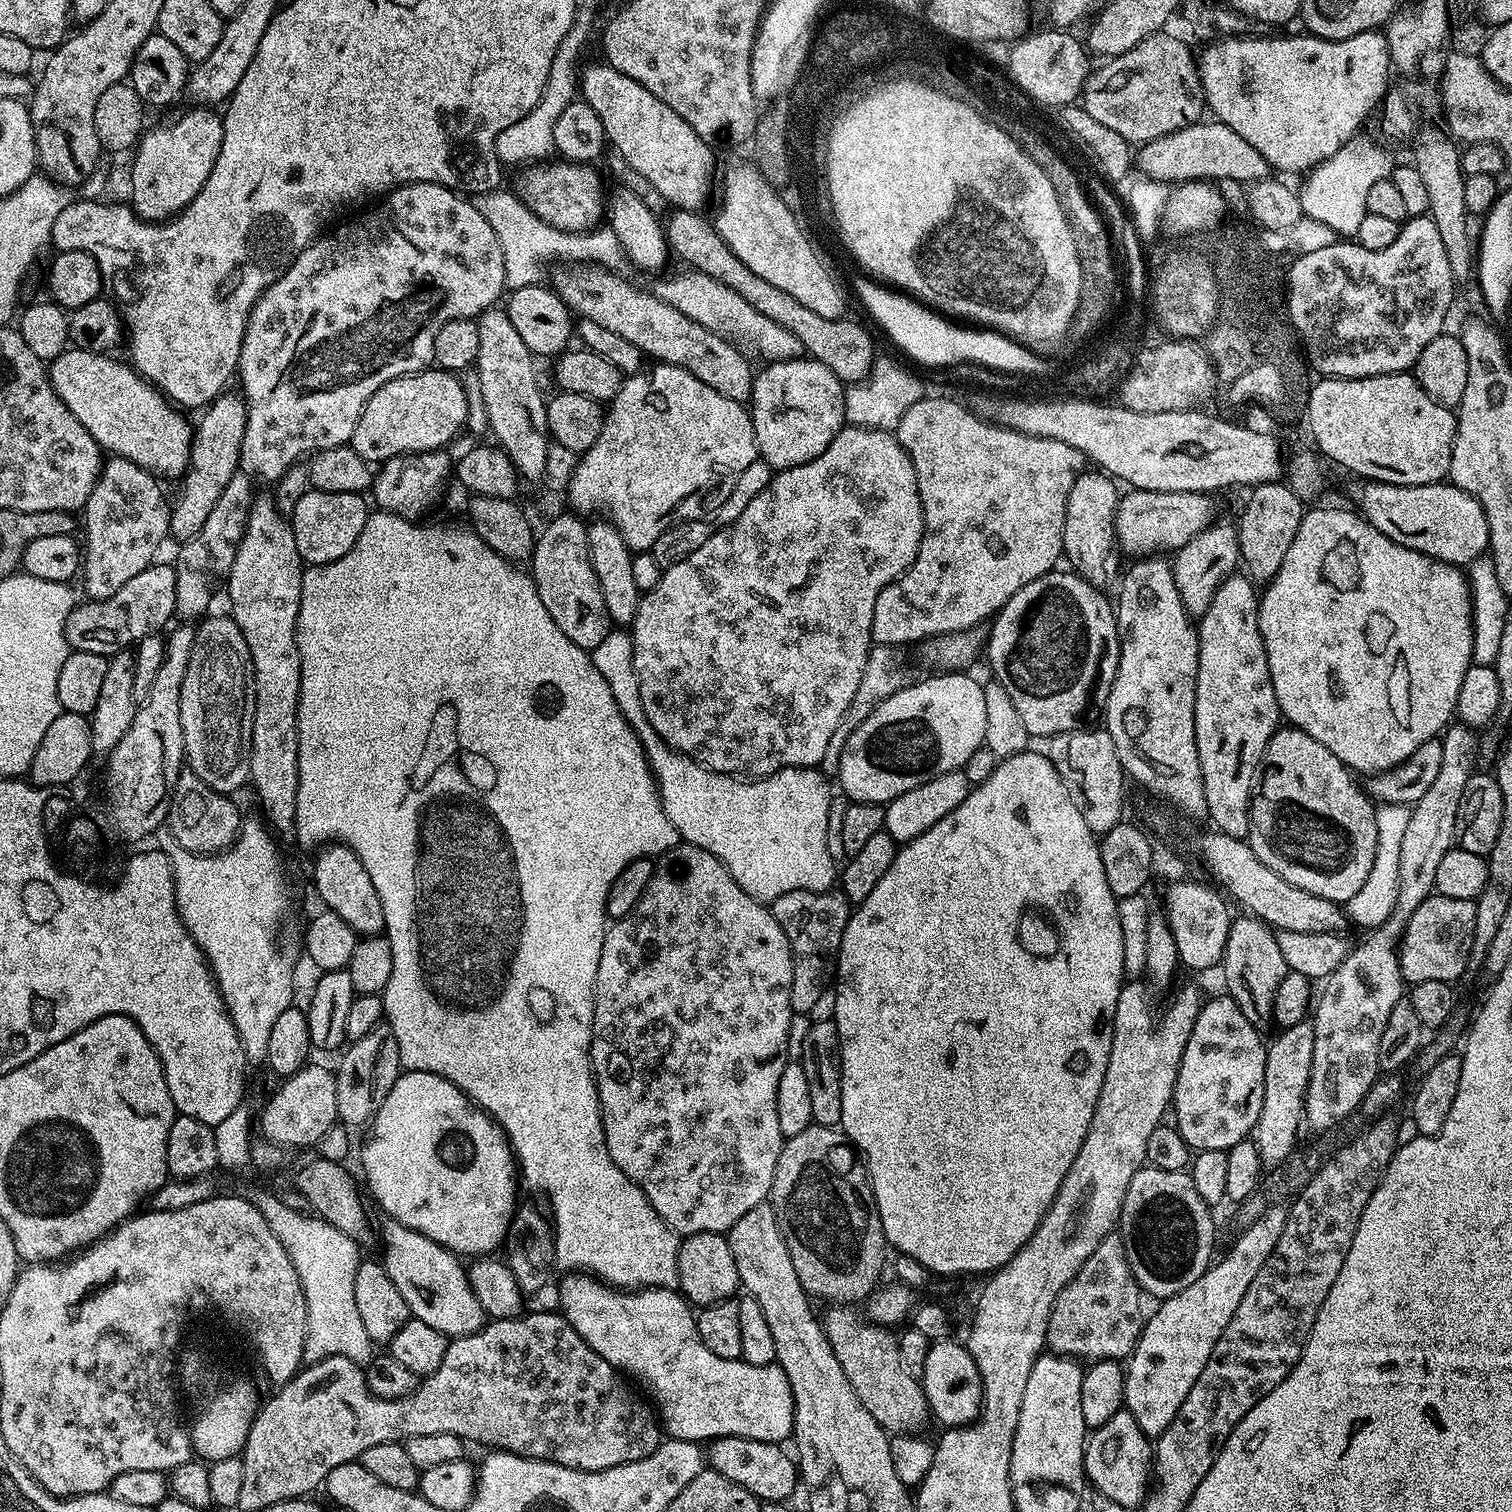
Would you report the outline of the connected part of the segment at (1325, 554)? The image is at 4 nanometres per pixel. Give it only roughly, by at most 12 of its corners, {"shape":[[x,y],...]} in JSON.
{"shape":[[1305,511],[1258,626],[1281,717],[1353,773],[1453,719],[1457,565]]}

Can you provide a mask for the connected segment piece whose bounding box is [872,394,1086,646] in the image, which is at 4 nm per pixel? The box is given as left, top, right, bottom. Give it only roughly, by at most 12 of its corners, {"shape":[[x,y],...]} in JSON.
{"shape":[[925,395],[924,511],[872,639],[991,621],[1062,560],[1086,458]]}

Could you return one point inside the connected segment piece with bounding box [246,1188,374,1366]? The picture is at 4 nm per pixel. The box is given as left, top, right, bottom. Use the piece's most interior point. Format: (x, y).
(325, 1260)

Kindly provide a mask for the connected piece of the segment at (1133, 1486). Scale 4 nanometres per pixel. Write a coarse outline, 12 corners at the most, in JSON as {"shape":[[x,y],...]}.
{"shape":[[1127,1410],[1091,1429],[1084,1474],[1125,1510],[1143,1504],[1154,1444]]}

